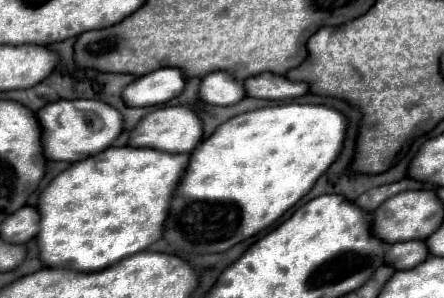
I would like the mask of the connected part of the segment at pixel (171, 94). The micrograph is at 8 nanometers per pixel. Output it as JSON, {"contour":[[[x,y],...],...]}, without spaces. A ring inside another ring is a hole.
{"contour":[[[164,67],[138,77],[124,89],[124,101],[130,107],[160,105],[178,97],[186,87],[186,75],[178,67]]]}

